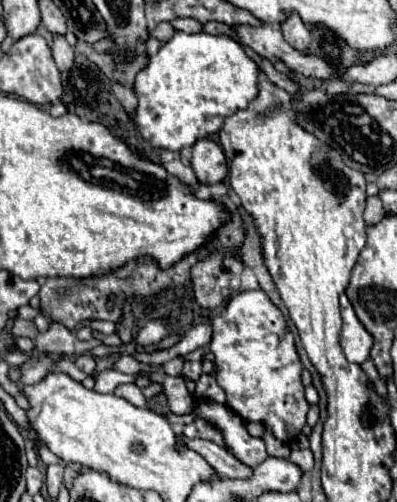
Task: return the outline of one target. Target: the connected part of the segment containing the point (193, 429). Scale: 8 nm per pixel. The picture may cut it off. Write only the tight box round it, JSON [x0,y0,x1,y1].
[183,416,225,446]

